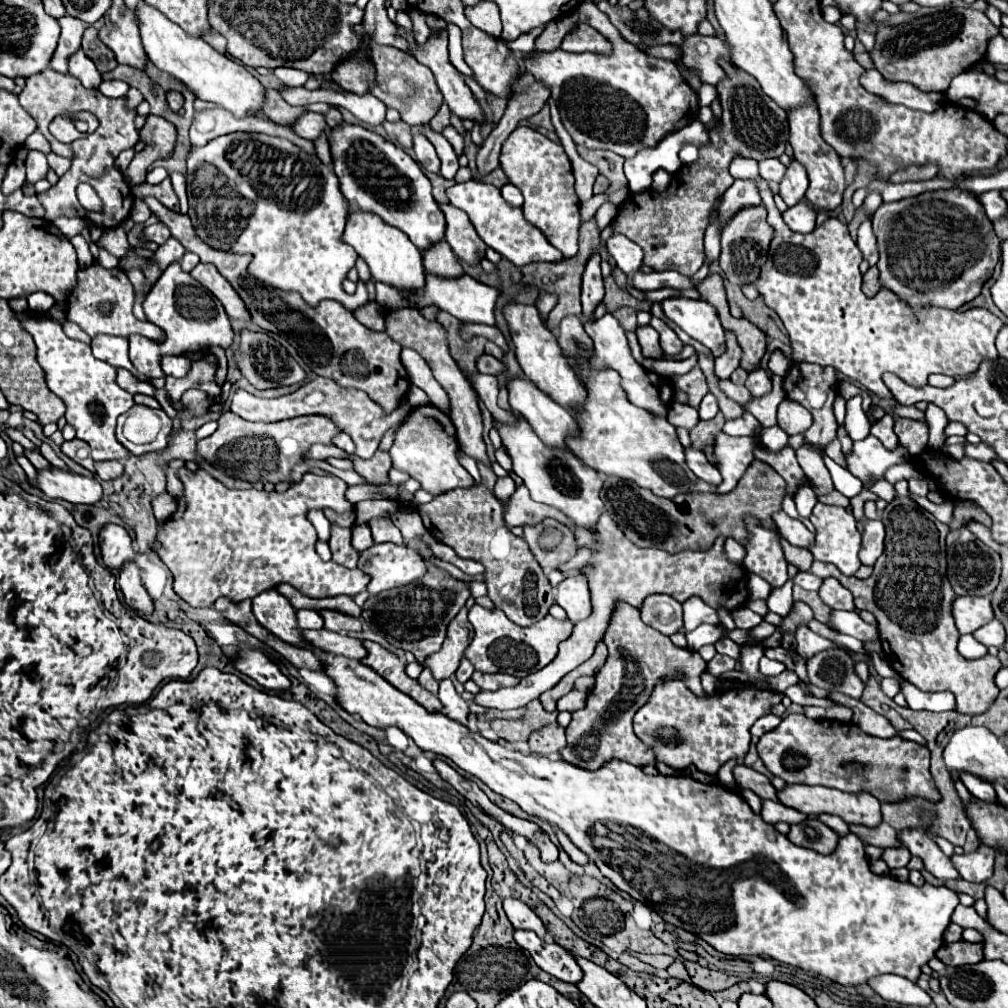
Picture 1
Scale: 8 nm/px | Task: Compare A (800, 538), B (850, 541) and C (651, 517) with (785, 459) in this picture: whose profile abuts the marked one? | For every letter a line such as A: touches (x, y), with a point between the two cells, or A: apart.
A: touches (799, 520)
B: touches (813, 524)
C: touches (779, 475)

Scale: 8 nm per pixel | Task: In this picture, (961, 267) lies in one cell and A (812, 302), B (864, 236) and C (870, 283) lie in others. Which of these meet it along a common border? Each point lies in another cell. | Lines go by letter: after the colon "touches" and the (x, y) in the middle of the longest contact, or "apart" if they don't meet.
A: touches (917, 308)
B: touches (876, 241)
C: touches (879, 278)

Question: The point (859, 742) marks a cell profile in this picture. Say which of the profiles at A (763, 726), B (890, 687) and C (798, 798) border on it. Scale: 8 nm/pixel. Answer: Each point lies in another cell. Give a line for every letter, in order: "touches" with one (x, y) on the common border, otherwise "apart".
A: touches (773, 728)
B: apart
C: touches (837, 789)

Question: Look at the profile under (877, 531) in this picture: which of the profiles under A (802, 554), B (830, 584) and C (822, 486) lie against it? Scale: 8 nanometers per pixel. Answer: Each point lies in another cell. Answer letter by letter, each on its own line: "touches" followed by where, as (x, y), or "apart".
A: apart
B: apart
C: apart

